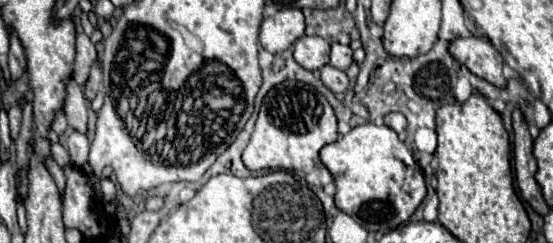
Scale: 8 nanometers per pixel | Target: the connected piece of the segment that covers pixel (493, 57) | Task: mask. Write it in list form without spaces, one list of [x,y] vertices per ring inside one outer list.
[[[457,38],[451,42],[451,54],[465,64],[473,74],[491,82],[497,88],[505,88],[507,78],[503,76],[503,56],[493,48],[491,42],[481,38]]]

